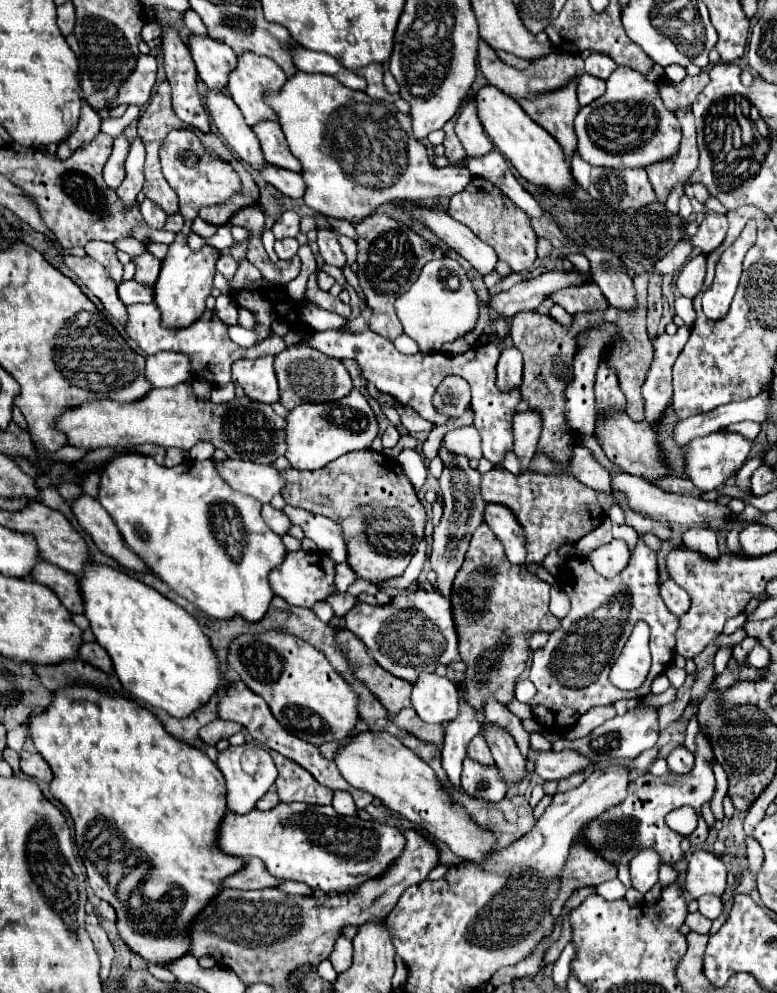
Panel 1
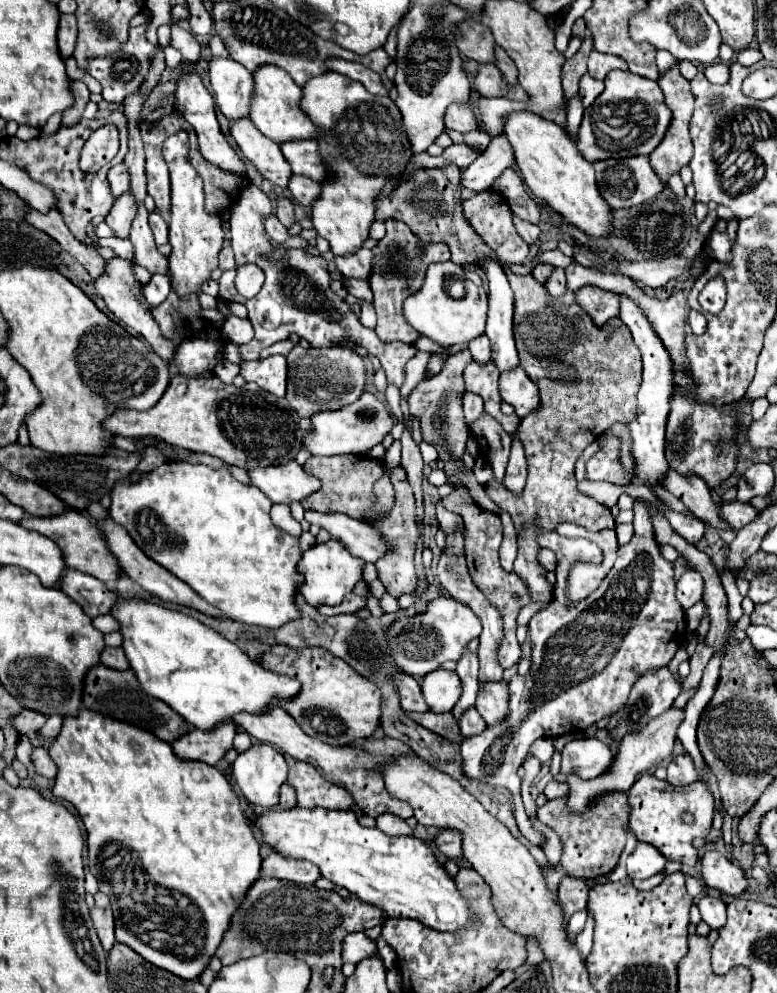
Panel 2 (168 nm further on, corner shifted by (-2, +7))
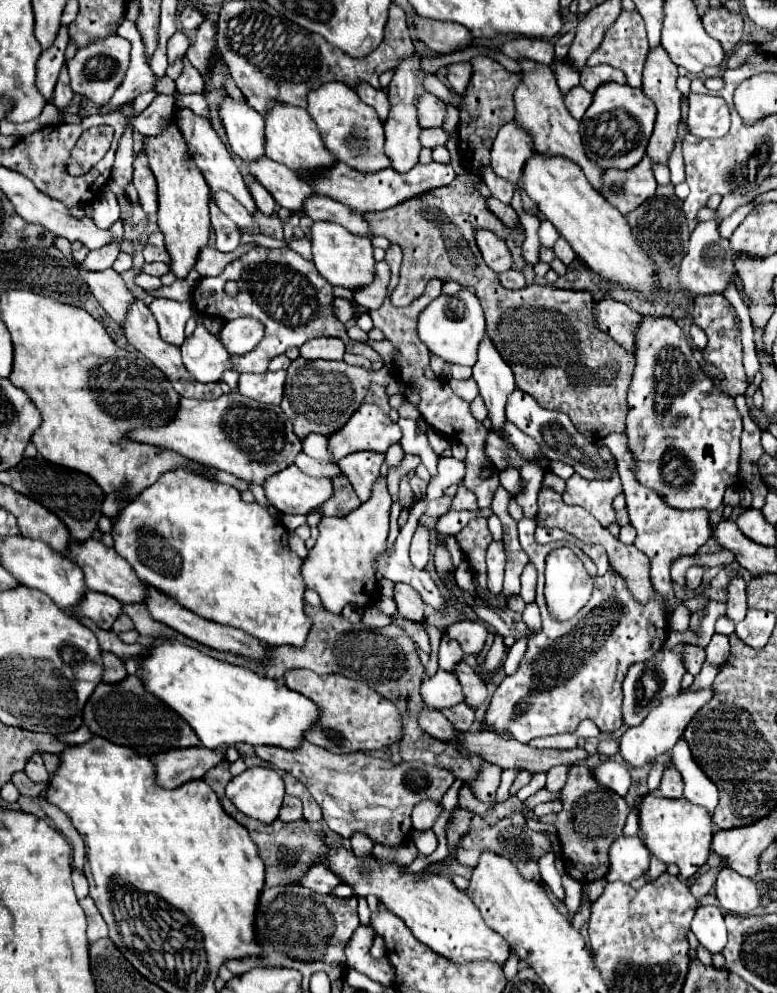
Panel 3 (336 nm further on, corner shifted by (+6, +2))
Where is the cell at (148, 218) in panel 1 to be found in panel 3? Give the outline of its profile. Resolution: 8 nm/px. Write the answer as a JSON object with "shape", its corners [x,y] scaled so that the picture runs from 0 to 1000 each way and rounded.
{"shape":[[[197,235],[184,251],[184,259],[187,259],[187,265],[197,265],[197,263],[210,263],[210,265],[218,265],[218,255],[212,251],[212,245],[210,245],[210,237],[207,235]]]}

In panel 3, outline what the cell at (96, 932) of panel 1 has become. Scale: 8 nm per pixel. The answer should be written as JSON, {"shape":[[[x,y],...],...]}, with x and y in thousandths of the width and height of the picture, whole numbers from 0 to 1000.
{"shape":[[[109,903],[102,909],[104,909],[104,913],[109,915],[109,921],[112,921],[112,944],[115,944],[115,948],[125,948],[130,944],[138,944],[135,927],[133,927],[127,915],[122,913],[120,905],[117,903]]]}

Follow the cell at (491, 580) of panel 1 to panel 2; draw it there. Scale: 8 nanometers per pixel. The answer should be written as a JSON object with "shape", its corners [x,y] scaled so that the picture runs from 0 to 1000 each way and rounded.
{"shape":[[[580,495],[578,499],[573,499],[573,512],[593,512],[591,514],[591,520],[596,522],[598,526],[598,532],[601,532],[601,542],[598,542],[598,560],[601,560],[601,572],[604,572],[604,578],[609,582],[609,588],[624,598],[624,602],[645,616],[645,622],[647,622],[647,645],[640,653],[640,659],[642,659],[642,669],[647,673],[655,673],[655,671],[663,671],[668,665],[671,665],[671,651],[663,642],[663,636],[665,636],[665,618],[668,614],[683,606],[683,598],[681,598],[681,592],[676,588],[676,584],[663,578],[663,576],[653,576],[645,572],[642,568],[642,548],[647,544],[647,534],[645,534],[645,524],[640,518],[634,516],[627,516],[622,512],[616,512],[598,495]]]}

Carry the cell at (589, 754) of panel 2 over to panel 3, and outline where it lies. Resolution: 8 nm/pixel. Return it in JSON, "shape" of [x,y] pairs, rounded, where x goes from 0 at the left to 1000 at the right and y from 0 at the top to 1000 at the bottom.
{"shape":[[[784,764],[784,766],[773,768],[771,772],[766,772],[763,778],[766,778],[766,784],[773,791],[789,795],[799,803],[807,801],[810,791],[812,791],[812,780],[810,780],[810,776],[807,776],[807,772],[802,768],[794,768],[794,766]]]}

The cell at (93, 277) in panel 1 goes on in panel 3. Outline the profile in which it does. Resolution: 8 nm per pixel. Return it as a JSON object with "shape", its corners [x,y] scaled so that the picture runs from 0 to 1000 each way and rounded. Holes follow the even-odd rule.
{"shape":[[[171,303],[171,307],[166,309],[166,315],[163,315],[163,323],[161,323],[161,339],[163,343],[179,353],[184,355],[199,370],[205,370],[212,380],[223,386],[223,390],[230,394],[230,398],[238,398],[238,400],[248,400],[248,402],[279,402],[284,398],[284,390],[282,386],[251,386],[248,380],[243,378],[243,374],[238,374],[238,368],[233,364],[233,353],[228,349],[220,349],[218,345],[212,345],[207,339],[205,339],[205,333],[202,333],[202,323],[197,321],[194,313],[181,305],[181,303]],[[241,386],[248,386],[248,390],[243,390]]]}

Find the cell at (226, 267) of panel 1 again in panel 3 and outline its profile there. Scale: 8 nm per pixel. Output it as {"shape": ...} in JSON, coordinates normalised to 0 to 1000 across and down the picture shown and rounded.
{"shape":[[[323,245],[315,247],[315,249],[308,249],[302,251],[300,255],[282,255],[279,251],[264,247],[259,249],[256,257],[254,257],[254,263],[251,263],[251,273],[259,277],[259,279],[269,279],[269,277],[282,277],[292,265],[297,265],[300,261],[305,261],[310,255],[320,253],[323,249],[331,249],[331,246]]]}

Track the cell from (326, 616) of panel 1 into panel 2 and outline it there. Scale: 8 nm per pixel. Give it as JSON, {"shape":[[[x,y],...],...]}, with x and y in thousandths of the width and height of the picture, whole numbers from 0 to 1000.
{"shape":[[[454,596],[447,598],[439,608],[434,610],[411,610],[408,614],[418,620],[431,620],[431,618],[456,618],[457,614],[470,612],[470,600],[457,600]]]}

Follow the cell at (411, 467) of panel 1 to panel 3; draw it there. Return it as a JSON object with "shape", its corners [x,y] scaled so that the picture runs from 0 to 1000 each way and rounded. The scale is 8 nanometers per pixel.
{"shape":[[[593,291],[593,301],[562,299],[539,317],[537,331],[539,331],[542,343],[550,347],[550,351],[555,355],[562,355],[575,366],[609,370],[609,366],[614,364],[614,349],[616,349],[619,341],[624,339],[624,319],[622,319],[616,301],[606,293]]]}

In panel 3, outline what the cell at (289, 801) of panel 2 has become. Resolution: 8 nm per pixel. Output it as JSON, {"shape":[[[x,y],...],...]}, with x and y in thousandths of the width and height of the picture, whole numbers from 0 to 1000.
{"shape":[[[369,801],[367,807],[364,807],[364,815],[362,815],[359,825],[375,829],[375,827],[382,827],[387,823],[390,823],[390,819],[387,819],[387,807],[382,803],[372,803]]]}

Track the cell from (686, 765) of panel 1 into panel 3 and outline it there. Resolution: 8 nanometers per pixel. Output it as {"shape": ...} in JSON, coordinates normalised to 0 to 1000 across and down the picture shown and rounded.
{"shape":[[[864,770],[864,772],[856,772],[856,778],[853,778],[853,784],[851,784],[851,803],[858,803],[858,805],[876,805],[876,780],[871,778],[871,774]]]}

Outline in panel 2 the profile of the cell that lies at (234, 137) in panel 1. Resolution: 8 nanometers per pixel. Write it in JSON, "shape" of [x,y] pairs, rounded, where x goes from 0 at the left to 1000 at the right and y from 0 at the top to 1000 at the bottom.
{"shape":[[[320,119],[295,121],[295,133],[313,157],[344,179],[349,185],[369,189],[369,181],[375,177],[375,167],[367,163],[362,149],[336,135]]]}

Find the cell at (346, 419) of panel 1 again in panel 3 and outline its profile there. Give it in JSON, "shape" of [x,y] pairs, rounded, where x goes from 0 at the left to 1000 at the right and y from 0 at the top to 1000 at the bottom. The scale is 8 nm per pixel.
{"shape":[[[467,406],[459,412],[459,416],[454,416],[454,420],[444,426],[444,430],[423,440],[423,454],[426,454],[426,460],[431,464],[436,464],[444,458],[457,456],[457,454],[495,456],[506,446],[514,446],[514,444],[516,444],[516,432],[514,432],[514,428],[506,426],[501,422],[501,418],[490,410],[485,410],[480,406]]]}

